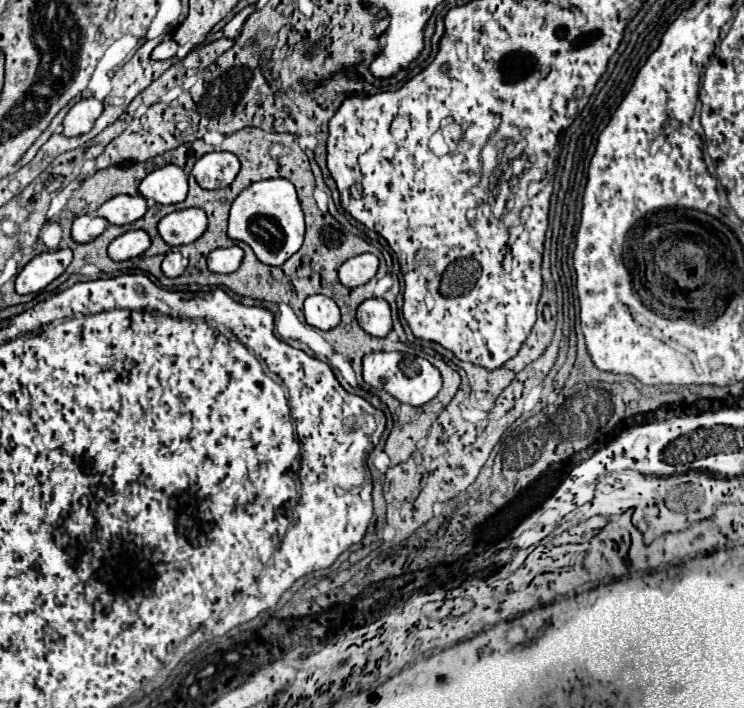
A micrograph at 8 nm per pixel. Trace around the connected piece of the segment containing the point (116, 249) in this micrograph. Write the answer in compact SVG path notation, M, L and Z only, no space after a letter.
M131 230L121 234L109 244L109 256L113 260L129 260L145 254L151 246L151 238L145 230Z

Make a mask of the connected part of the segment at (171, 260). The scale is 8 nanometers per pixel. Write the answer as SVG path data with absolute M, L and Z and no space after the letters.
M177 250L177 252L169 252L169 254L165 256L165 260L163 260L163 274L165 274L167 278L177 278L177 276L181 276L181 274L185 272L185 268L187 268L187 260L181 256L179 250Z

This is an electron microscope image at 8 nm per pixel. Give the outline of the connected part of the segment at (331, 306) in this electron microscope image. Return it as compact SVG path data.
M315 294L315 296L309 296L305 300L305 320L307 324L319 328L319 330L331 330L339 324L339 308L337 304L323 296L323 294Z

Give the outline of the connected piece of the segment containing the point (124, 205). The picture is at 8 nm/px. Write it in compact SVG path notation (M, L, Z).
M119 194L119 196L113 196L111 200L107 200L99 210L97 214L105 220L109 220L111 224L117 224L117 226L125 226L125 224L131 224L139 218L143 218L147 212L147 202L143 196L135 194L135 196L127 196L127 194Z

